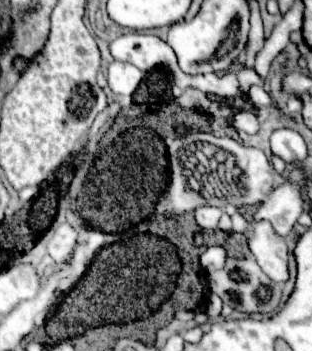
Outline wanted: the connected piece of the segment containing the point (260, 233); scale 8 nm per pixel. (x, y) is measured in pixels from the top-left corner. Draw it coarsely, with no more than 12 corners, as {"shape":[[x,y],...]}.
{"shape":[[248,221],[248,249],[272,281],[288,279],[288,249],[268,221]]}

